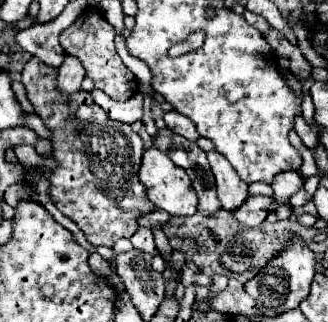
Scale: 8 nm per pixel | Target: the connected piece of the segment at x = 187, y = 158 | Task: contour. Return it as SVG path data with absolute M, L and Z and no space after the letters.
M160 128L158 134L152 138L152 148L158 148L170 160L184 168L192 180L192 188L198 194L198 210L204 214L214 214L220 208L220 200L216 196L214 176L208 166L206 152L200 150L196 142L190 142L168 128Z

